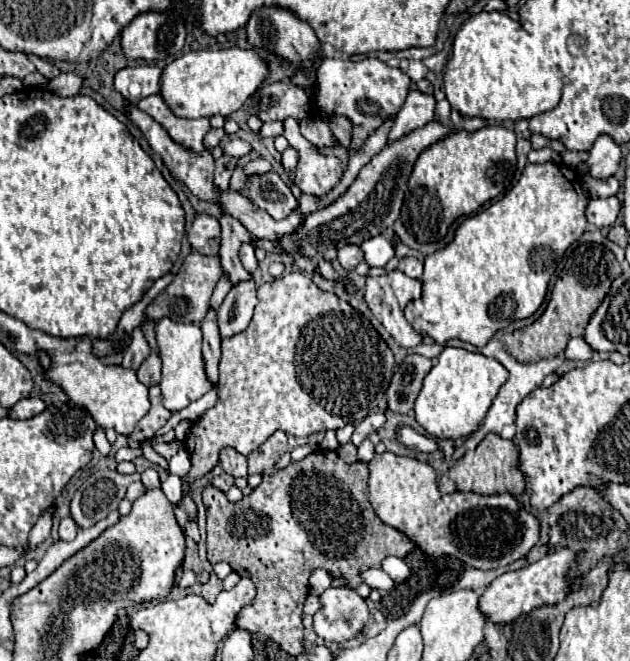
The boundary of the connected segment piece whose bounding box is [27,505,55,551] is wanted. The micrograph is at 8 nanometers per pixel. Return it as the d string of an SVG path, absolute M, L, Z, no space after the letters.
M55 505L47 507L47 509L43 511L43 515L39 517L39 521L35 523L35 527L31 529L31 533L29 533L29 545L27 545L29 551L35 549L39 543L43 543L43 541L49 537L49 533L51 533L51 523L53 523L53 513L55 513Z

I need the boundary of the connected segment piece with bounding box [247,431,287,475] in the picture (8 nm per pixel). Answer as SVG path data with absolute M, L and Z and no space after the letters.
M283 431L273 433L259 449L255 449L247 459L249 459L249 475L255 473L265 473L269 471L275 461L287 451L287 437Z

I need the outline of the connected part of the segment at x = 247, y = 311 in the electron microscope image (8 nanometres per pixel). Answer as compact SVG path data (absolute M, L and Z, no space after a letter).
M253 279L231 287L217 317L221 339L233 337L241 333L243 329L247 329L253 317L255 305L257 305L257 289L255 289Z

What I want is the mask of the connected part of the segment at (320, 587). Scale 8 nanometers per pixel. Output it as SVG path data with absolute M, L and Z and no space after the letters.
M315 569L315 571L311 573L309 587L311 587L311 593L321 595L325 589L331 587L331 575L329 575L325 569Z

